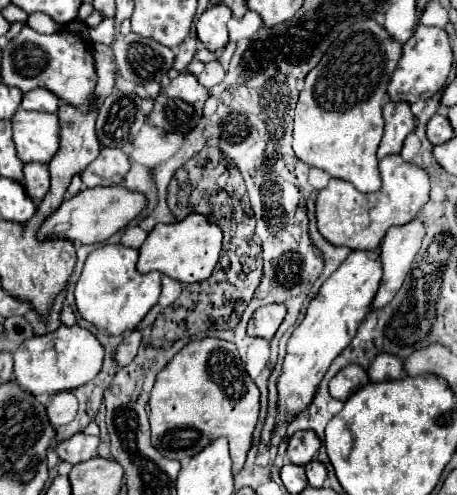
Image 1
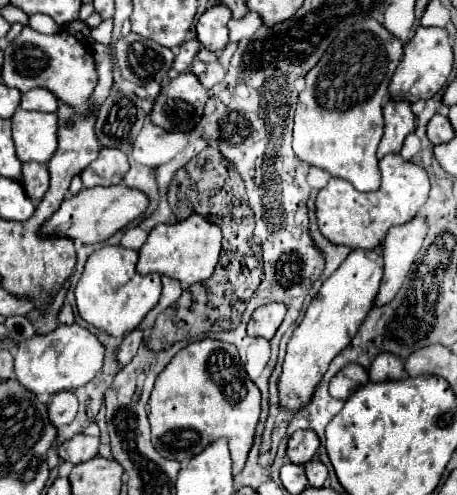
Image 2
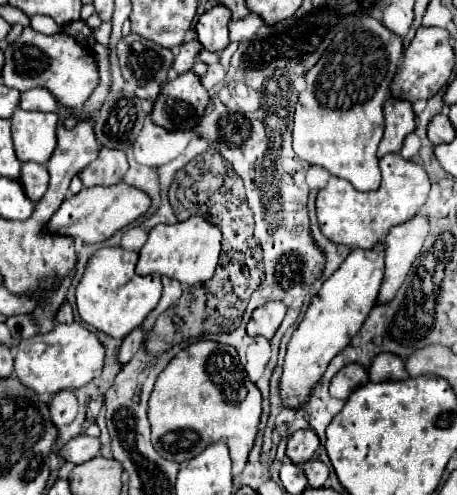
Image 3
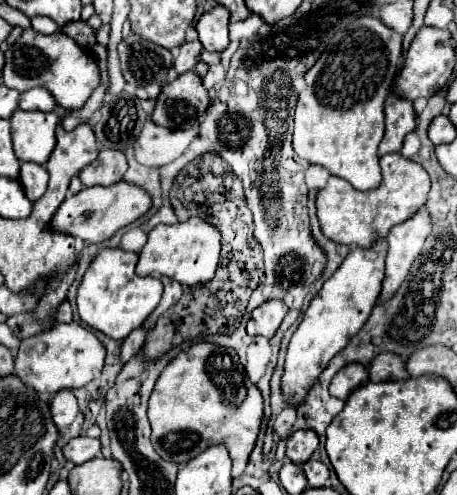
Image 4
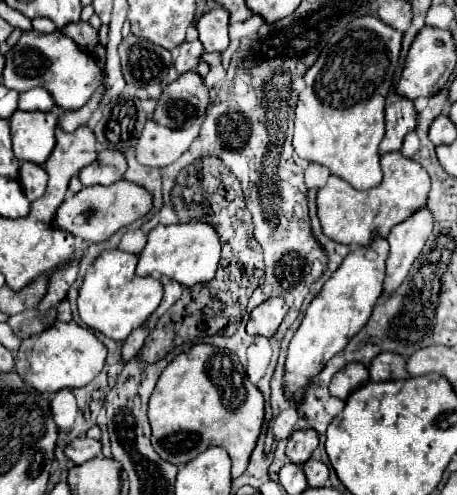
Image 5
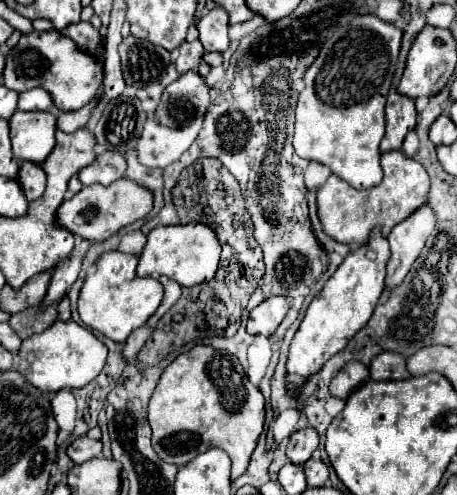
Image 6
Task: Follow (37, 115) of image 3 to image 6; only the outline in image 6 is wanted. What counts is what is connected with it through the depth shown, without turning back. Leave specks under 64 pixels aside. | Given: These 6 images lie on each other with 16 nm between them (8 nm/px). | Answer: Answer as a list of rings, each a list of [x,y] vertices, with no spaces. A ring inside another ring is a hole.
[[[16,110],[10,118],[10,138],[12,152],[18,160],[28,160],[42,164],[54,144],[56,114],[54,112],[22,112]]]

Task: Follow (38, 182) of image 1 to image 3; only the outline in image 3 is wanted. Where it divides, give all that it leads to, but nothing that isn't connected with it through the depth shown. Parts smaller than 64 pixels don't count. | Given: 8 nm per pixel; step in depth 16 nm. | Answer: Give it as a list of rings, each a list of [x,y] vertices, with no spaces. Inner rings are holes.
[[[26,162],[22,164],[22,186],[26,196],[32,202],[38,202],[44,192],[48,190],[48,170],[44,164],[36,162]]]

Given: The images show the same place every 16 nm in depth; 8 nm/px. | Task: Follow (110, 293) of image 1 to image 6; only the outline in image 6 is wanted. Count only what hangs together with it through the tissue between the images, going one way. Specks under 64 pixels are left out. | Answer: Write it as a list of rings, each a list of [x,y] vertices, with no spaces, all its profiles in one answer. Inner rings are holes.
[[[118,250],[104,252],[96,260],[94,270],[86,274],[86,280],[80,288],[78,314],[82,322],[114,342],[124,342],[132,330],[144,326],[162,302],[162,284],[150,276],[136,276],[136,264],[138,256],[134,254],[124,254]]]

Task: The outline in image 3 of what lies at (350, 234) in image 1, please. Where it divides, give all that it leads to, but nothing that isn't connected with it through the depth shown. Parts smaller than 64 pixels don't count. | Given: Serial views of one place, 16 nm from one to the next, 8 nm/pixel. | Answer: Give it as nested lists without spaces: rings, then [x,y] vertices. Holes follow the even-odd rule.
[[[386,154],[380,160],[382,184],[374,192],[358,192],[350,182],[342,178],[330,178],[328,184],[318,192],[316,214],[318,224],[324,236],[334,244],[356,246],[356,248],[374,248],[376,242],[382,242],[388,230],[396,224],[408,222],[414,218],[430,192],[430,180],[426,170],[420,164],[404,160],[400,154]]]

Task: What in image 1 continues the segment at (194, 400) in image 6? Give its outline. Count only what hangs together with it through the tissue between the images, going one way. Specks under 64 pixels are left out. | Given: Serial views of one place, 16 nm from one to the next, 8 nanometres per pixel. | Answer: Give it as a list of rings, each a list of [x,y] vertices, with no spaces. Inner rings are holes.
[[[220,338],[192,340],[162,368],[152,388],[152,444],[166,458],[188,460],[212,440],[224,436],[230,442],[234,474],[238,474],[252,444],[258,410],[260,392],[248,376],[236,346]]]

